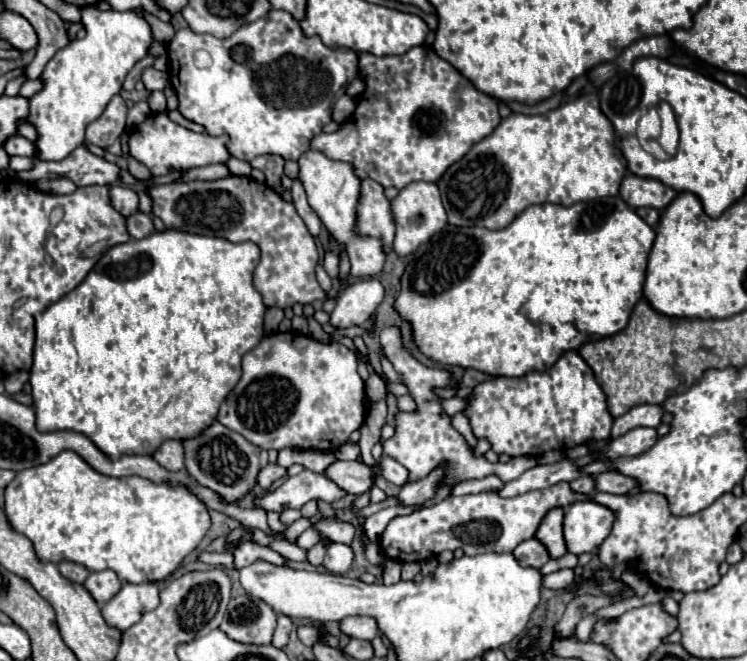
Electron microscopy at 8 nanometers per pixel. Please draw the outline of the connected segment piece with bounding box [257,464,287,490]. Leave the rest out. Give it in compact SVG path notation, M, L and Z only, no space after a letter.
M267 464L267 466L257 474L257 484L267 490L277 478L281 478L281 476L285 476L285 474L287 474L285 468L275 466L275 464Z

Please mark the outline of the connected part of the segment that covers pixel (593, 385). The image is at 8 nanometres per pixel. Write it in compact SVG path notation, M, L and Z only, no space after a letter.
M577 350L565 352L547 372L477 384L463 414L477 440L489 440L491 450L507 456L541 456L549 450L569 450L579 444L607 440L613 426L605 394Z

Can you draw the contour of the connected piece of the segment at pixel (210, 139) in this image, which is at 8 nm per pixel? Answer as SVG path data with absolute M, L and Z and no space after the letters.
M151 114L141 126L137 126L129 136L129 154L145 164L153 176L165 176L173 170L187 170L207 164L225 162L229 158L229 152L225 148L227 136L209 136L209 134L197 134L193 130L187 130L167 118L167 114Z

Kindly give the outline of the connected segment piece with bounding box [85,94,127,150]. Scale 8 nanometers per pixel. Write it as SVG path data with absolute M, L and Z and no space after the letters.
M117 94L107 104L105 112L87 126L85 142L107 150L123 134L125 118L127 118L127 106L125 106L125 100Z

